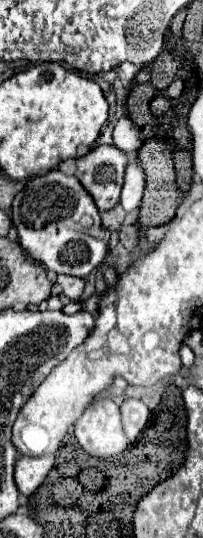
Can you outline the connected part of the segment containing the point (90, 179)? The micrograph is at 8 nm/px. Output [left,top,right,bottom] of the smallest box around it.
[76,144,128,210]

